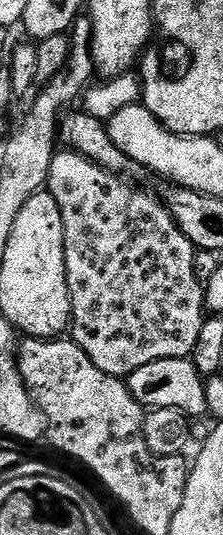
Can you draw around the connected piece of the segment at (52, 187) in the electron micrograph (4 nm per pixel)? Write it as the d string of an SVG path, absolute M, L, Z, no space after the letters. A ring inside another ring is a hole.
M58 151L51 159L51 171L47 175L47 192L59 203L59 215L63 219L63 239L65 240L65 278L71 295L73 319L71 322L71 340L83 351L87 351L91 363L99 367L99 371L107 371L107 375L128 379L139 367L147 363L155 363L159 359L192 358L195 343L198 342L199 331L207 318L205 308L205 287L195 275L195 250L193 244L183 235L175 223L175 219L167 211L165 202L156 192L148 193L145 189L136 189L136 184L122 179L116 173L109 173L99 168L91 159L72 151Z

